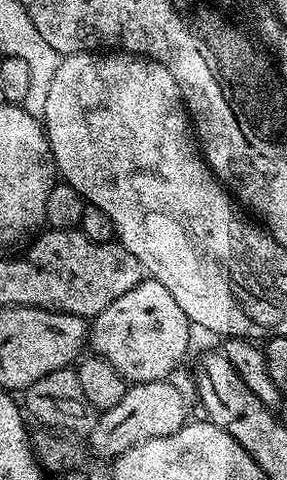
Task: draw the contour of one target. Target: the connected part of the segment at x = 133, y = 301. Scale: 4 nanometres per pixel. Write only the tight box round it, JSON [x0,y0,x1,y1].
[87,279,189,385]

